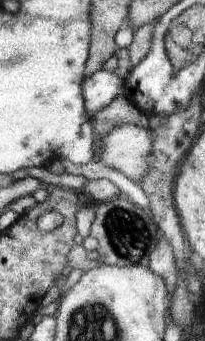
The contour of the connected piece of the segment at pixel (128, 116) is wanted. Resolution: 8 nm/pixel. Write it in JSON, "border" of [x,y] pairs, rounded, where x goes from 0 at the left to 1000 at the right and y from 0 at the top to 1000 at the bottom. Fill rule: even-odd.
{"border":[[[620,276],[590,279],[556,293],[537,311],[488,323],[444,346],[444,370],[463,381],[463,455],[493,466],[507,446],[507,399],[527,399],[566,370],[585,364],[644,364],[644,370],[693,370],[722,375],[722,349],[737,340],[688,326],[688,320],[624,287]]]}

